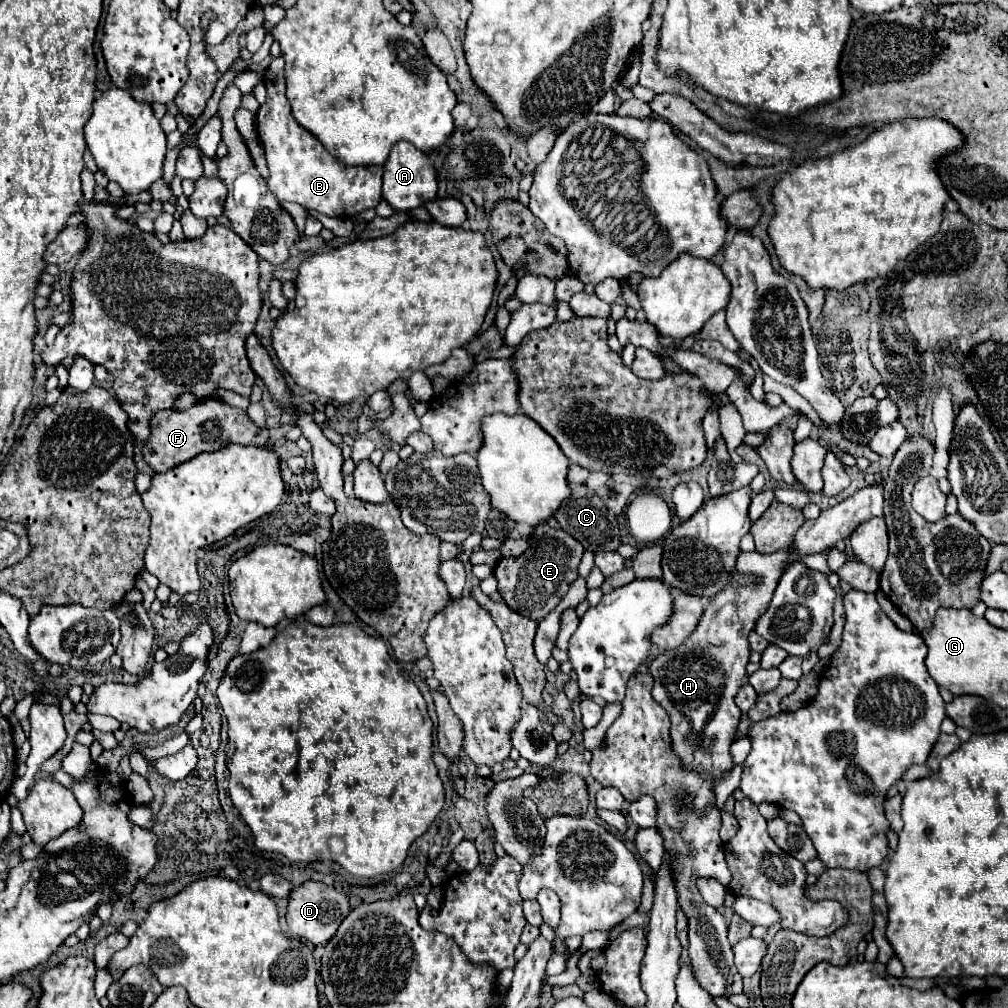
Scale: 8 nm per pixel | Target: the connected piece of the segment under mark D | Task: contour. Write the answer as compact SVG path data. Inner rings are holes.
M307 880L299 888L295 888L289 896L287 906L287 924L295 936L303 936L311 944L325 944L333 938L339 924L345 920L345 916L351 912L349 898L343 890L337 890L335 886L325 886L323 882ZM331 894L331 898L329 898Z

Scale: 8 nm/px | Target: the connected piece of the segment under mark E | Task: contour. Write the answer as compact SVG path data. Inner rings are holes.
M551 524L537 526L529 542L533 546L515 558L501 558L493 570L497 578L497 590L505 604L525 618L541 622L567 594L573 580L579 576L577 566L583 556L583 546L565 530L555 530Z

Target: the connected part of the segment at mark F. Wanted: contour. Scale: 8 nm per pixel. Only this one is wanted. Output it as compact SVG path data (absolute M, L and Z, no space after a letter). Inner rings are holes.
M217 398L199 400L189 410L161 410L151 420L151 440L143 444L143 458L155 472L167 472L197 454L215 452L227 444L265 446L269 440L267 428L259 428L249 420L245 410L233 408Z

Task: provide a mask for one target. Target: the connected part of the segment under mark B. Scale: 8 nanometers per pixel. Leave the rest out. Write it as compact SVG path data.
M275 58L265 70L267 102L257 110L257 134L271 174L267 180L269 190L277 200L297 202L303 208L313 208L333 218L353 218L367 208L375 208L381 200L381 166L345 166L313 134L297 126L285 98L283 64L283 58Z

